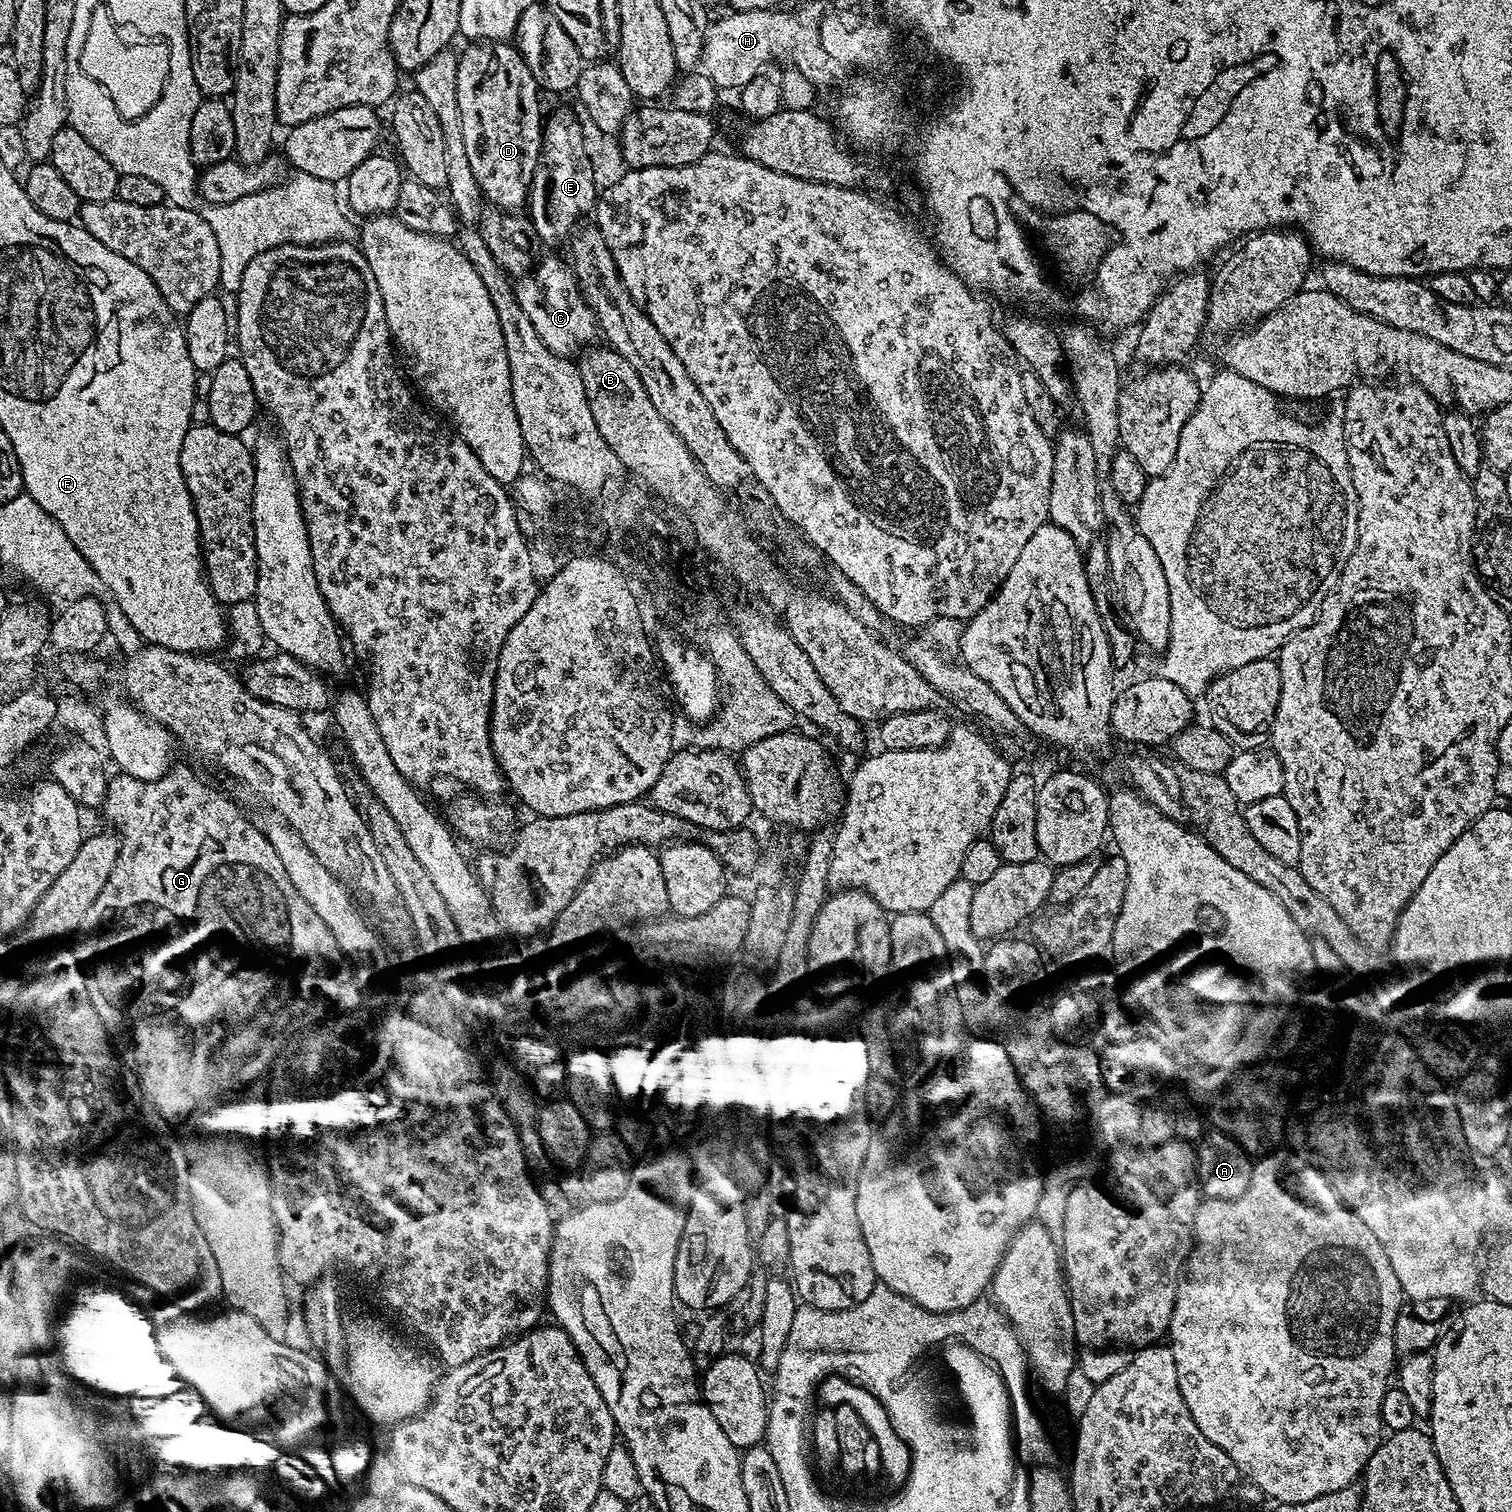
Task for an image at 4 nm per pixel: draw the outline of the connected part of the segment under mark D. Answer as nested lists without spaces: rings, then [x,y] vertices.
[[[498,40],[472,42],[468,46],[458,56],[458,110],[462,114],[462,142],[466,142],[466,158],[470,158],[470,170],[474,170],[474,178],[485,197],[488,195],[490,199],[505,204],[505,209],[520,210],[525,207],[540,157],[542,92],[516,46]]]

